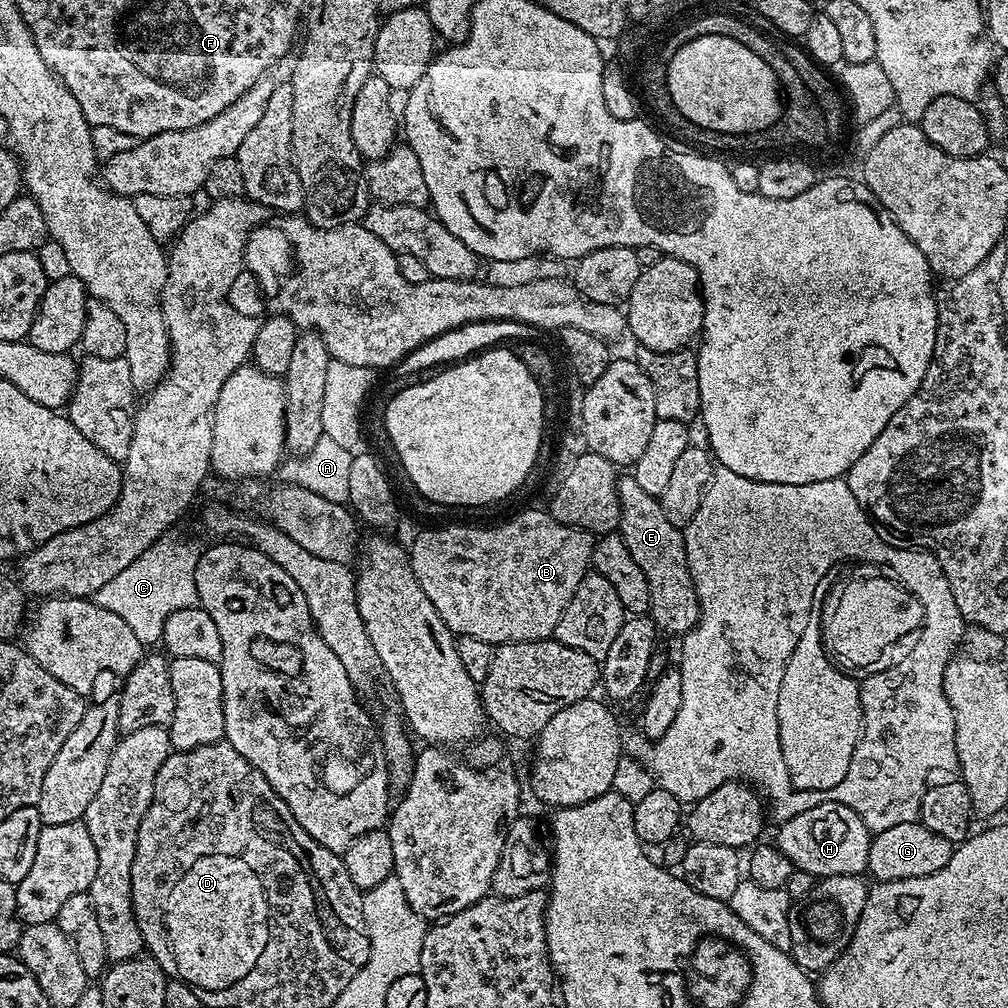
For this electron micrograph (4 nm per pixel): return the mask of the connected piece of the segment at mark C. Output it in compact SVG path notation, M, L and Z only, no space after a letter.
M171 539L160 540L150 546L146 554L134 558L122 574L110 578L94 597L98 606L106 606L106 610L118 614L145 646L156 646L163 641L166 618L170 618L172 612L197 607L200 602L196 585L197 549Z

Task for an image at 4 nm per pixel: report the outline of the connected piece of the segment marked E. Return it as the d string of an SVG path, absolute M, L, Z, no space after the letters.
M621 475L616 485L620 503L618 534L626 542L626 550L630 550L630 558L634 558L642 574L646 574L646 586L650 586L648 614L661 633L682 636L696 625L700 616L694 578L690 578L690 566L686 562L683 531L666 518L659 499L646 494L633 476Z

